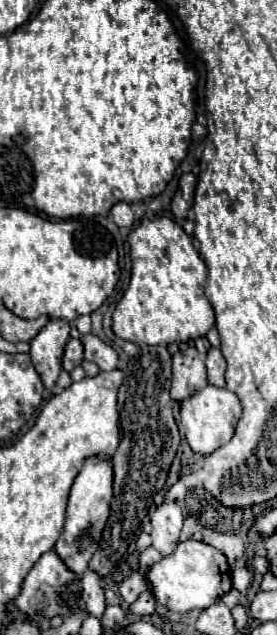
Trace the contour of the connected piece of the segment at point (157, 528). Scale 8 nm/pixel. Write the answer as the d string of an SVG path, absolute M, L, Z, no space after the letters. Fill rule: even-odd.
M163 502L151 516L151 524L153 548L157 548L161 556L171 556L175 552L175 546L179 544L179 534L183 526L181 508L175 502Z

